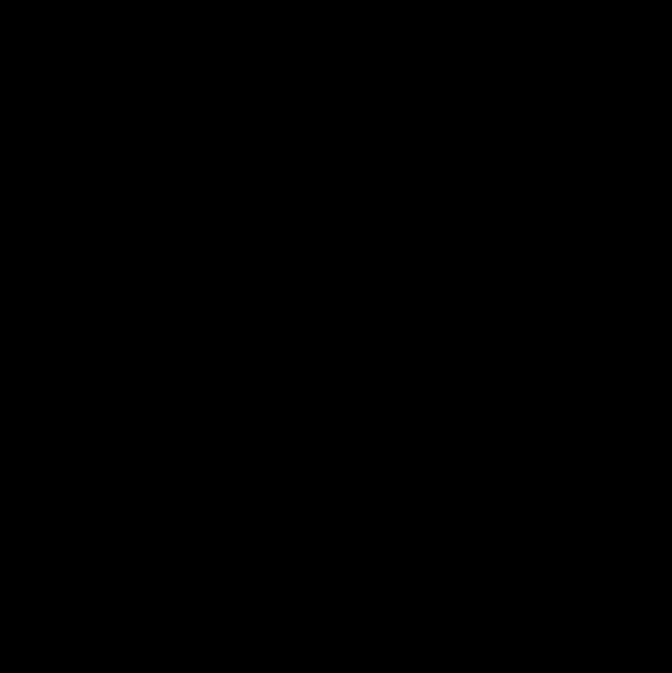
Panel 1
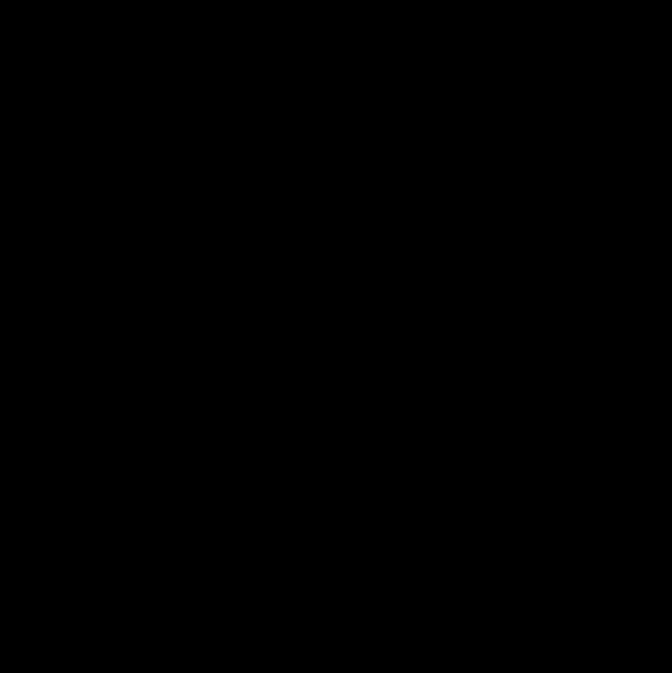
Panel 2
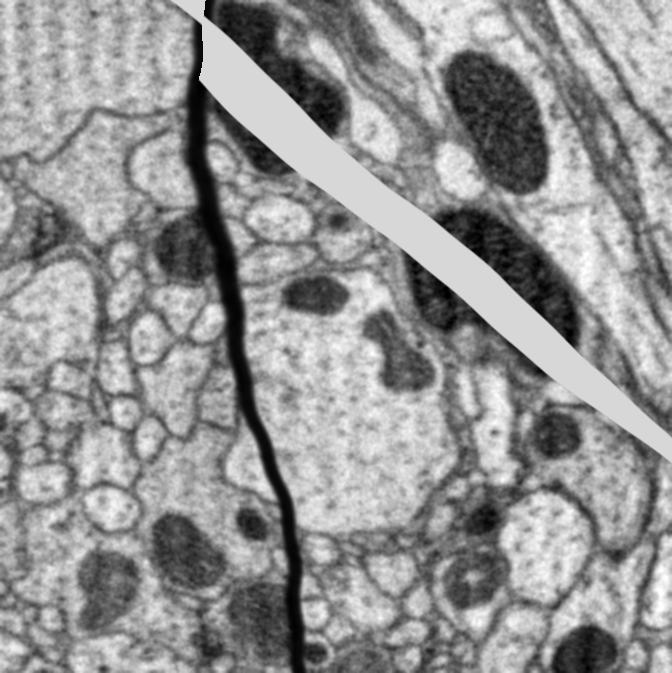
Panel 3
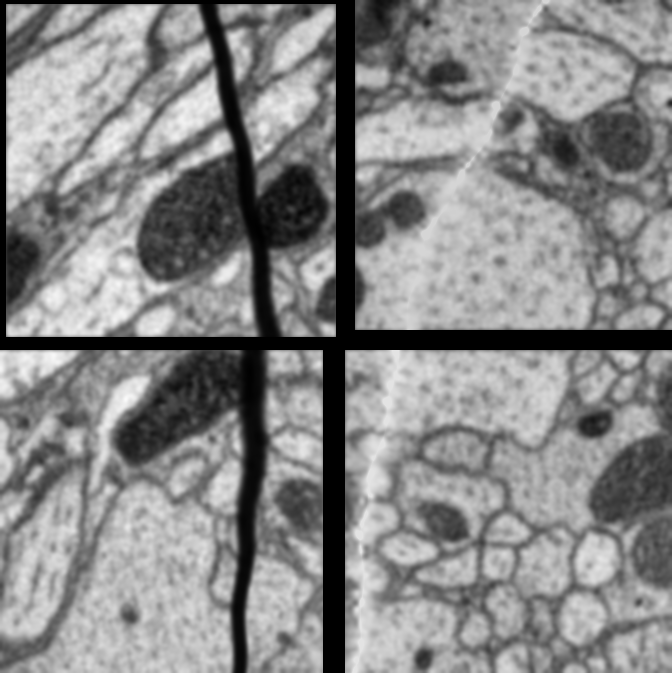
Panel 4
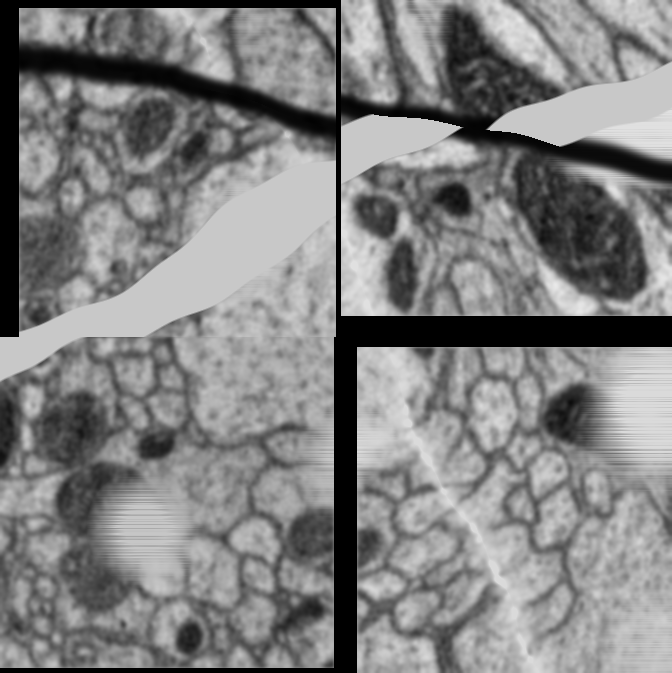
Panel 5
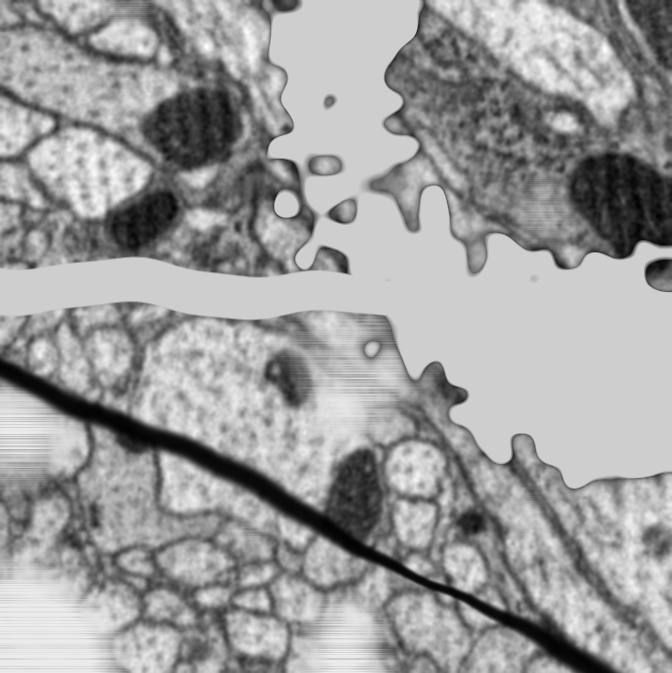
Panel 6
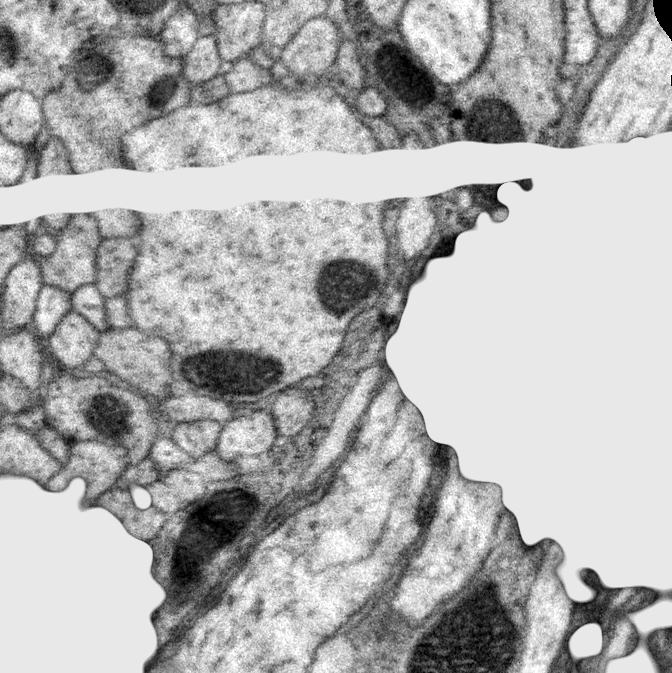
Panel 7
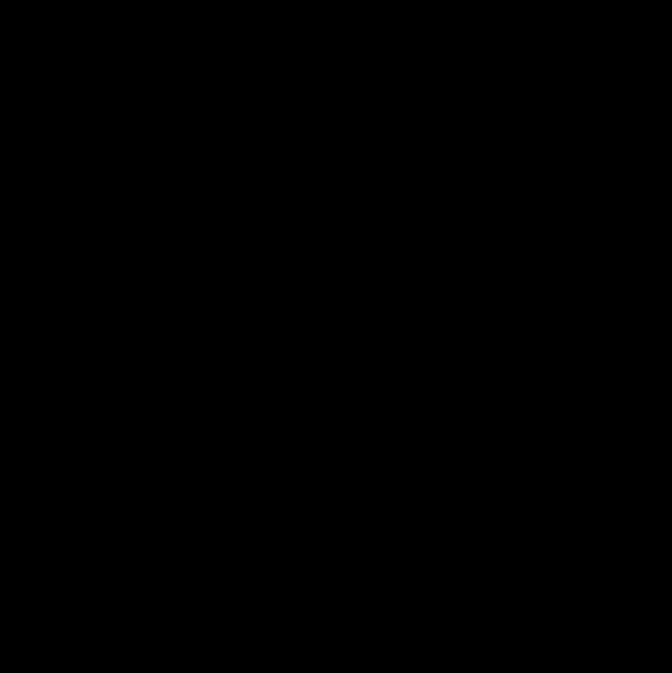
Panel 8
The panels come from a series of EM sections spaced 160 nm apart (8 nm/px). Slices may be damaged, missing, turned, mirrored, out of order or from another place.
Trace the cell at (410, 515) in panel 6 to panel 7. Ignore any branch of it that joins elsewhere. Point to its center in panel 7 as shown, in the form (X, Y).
(196, 439)

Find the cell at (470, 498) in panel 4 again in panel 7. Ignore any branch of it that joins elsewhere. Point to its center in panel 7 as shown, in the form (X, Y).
(73, 265)

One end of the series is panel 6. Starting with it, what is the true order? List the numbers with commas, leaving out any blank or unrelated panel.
6, 7, 3, 4, 5

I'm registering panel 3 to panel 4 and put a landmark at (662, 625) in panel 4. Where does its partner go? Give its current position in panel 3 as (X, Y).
(29, 553)

